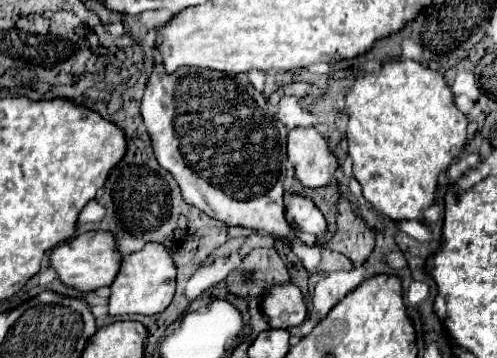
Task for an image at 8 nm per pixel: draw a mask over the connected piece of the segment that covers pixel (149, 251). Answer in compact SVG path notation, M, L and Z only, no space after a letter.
M116 227L116 231L110 231L116 235L118 251L124 255L122 267L110 285L110 303L108 313L110 315L156 315L162 313L176 291L176 263L172 259L172 253L162 243L147 242L140 235L135 235Z

